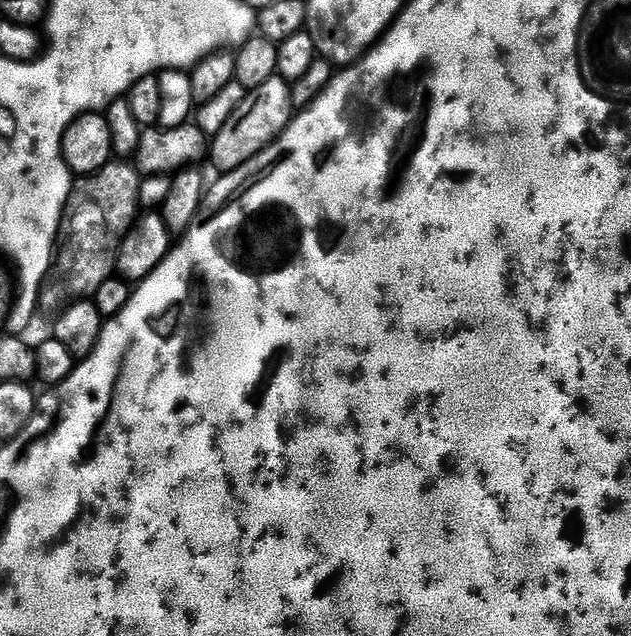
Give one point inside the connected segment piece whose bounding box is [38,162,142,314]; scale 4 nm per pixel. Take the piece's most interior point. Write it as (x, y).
(101, 211)

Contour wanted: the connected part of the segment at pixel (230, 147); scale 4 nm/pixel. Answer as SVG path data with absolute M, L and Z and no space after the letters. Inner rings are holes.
M274 75L270 82L262 82L262 86L251 89L245 95L242 106L238 106L238 110L230 114L230 122L226 122L226 126L222 126L222 130L218 130L218 134L211 137L210 160L212 156L212 164L217 168L217 173L233 172L241 164L250 162L253 156L267 148L273 140L279 139L284 129L291 124L293 115L289 81Z

